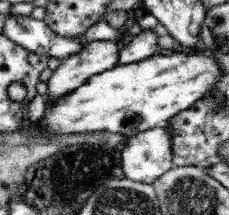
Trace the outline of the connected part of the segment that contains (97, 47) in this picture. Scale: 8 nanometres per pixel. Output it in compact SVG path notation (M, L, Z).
M94 40L84 45L78 53L62 59L47 81L47 101L52 103L52 101L56 101L56 99L60 99L60 97L64 97L64 95L72 93L72 90L84 85L90 77L112 69L118 63L119 49L120 46L116 41Z

